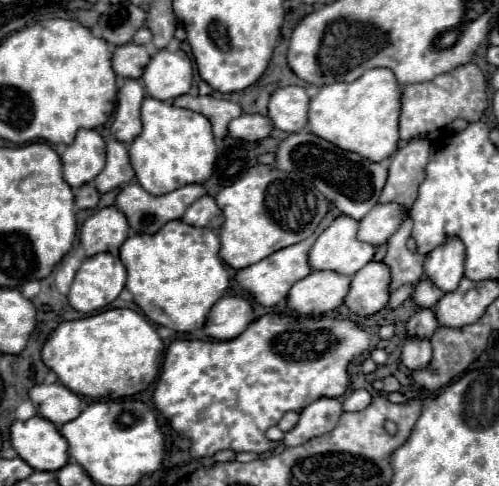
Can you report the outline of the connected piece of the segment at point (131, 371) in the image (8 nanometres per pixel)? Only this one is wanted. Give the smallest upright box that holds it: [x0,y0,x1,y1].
[41,309,163,401]

